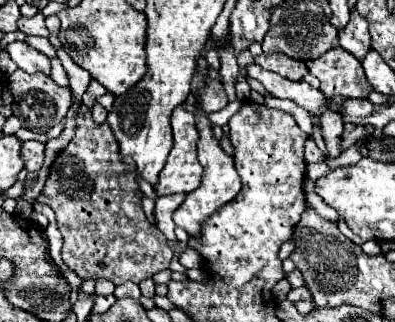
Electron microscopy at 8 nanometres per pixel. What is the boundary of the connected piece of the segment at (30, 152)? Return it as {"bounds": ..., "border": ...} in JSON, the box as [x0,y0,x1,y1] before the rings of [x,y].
{"bounds":[20,141,44,171],"border":[[[24,141],[20,155],[28,171],[38,171],[44,161],[44,143],[42,141]]]}

